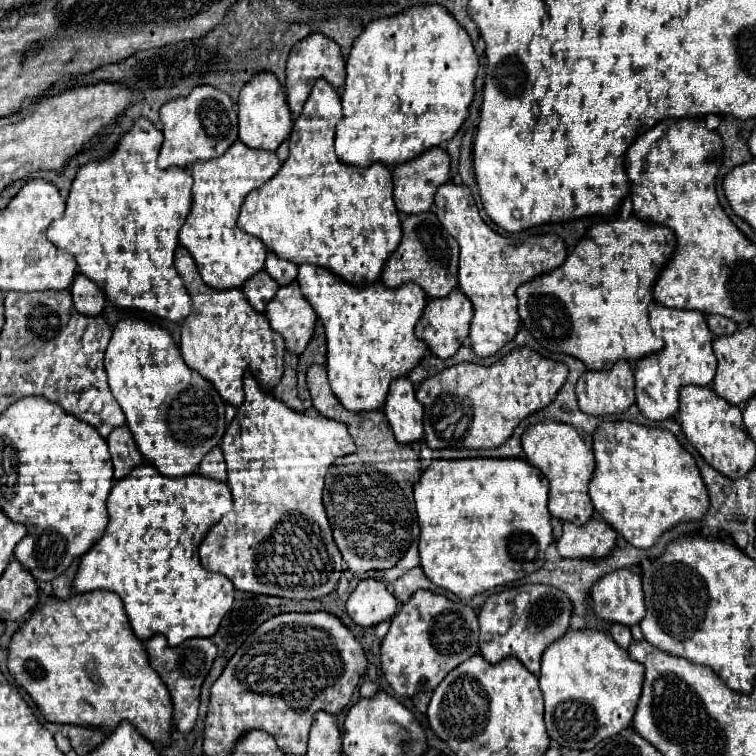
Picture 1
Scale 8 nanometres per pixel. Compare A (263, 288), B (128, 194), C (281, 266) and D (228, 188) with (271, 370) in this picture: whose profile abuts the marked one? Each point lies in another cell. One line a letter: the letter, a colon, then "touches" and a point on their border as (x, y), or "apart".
A: touches (250, 303)
B: touches (183, 284)
C: apart
D: touches (200, 274)

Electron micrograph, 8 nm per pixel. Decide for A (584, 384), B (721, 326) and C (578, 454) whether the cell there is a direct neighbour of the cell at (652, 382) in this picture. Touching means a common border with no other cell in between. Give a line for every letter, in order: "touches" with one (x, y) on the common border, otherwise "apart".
A: touches (633, 386)
B: touches (708, 327)
C: apart

